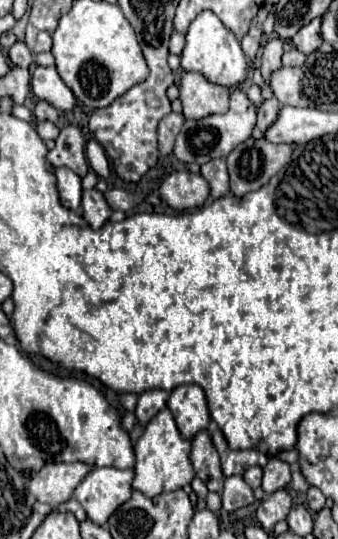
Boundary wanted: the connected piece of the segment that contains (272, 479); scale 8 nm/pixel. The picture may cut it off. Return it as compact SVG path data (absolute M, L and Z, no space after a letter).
M270 457L264 467L264 481L261 488L270 495L278 489L284 489L290 483L290 465L278 457Z

